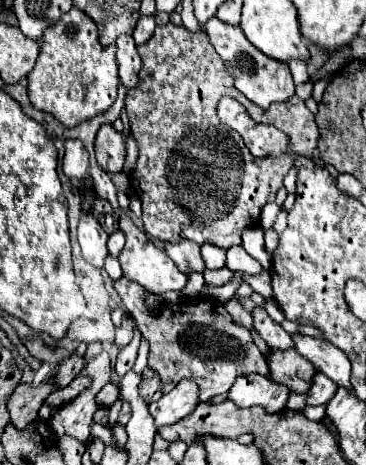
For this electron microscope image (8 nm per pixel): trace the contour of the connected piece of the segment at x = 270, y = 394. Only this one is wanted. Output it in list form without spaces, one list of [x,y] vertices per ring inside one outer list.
[[[257,373],[237,377],[233,387],[229,389],[229,399],[237,407],[259,405],[267,413],[279,413],[287,409],[289,395],[291,395],[291,389],[287,389],[281,383],[273,383],[269,377],[257,375]]]

